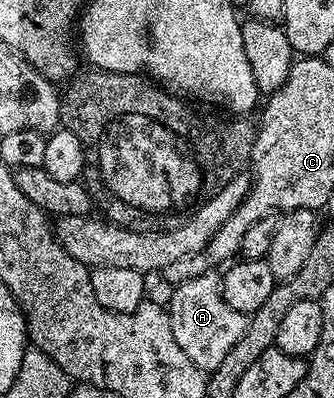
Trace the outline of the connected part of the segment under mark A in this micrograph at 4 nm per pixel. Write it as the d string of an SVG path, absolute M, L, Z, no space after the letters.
M215 271L176 285L170 292L169 312L173 339L177 339L181 351L185 351L189 359L193 359L195 366L209 375L220 366L225 355L229 355L233 343L237 343L241 335L245 335L248 314L233 311L233 307L225 303L221 277Z

